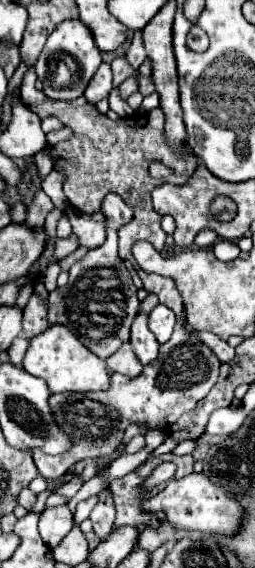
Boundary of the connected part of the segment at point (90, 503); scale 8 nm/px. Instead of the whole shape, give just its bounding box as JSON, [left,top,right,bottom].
[75,496,97,524]

